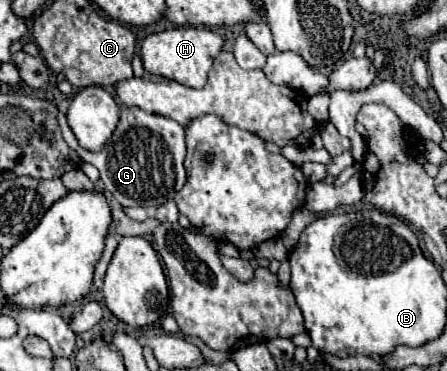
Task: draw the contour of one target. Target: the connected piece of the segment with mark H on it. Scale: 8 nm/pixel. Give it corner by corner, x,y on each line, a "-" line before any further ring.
176,27
162,33
148,35
142,43
142,63
144,69
152,75
162,75
166,79
174,79
186,87
200,89
208,81
208,71
212,61
222,51
224,39
216,31
208,27

